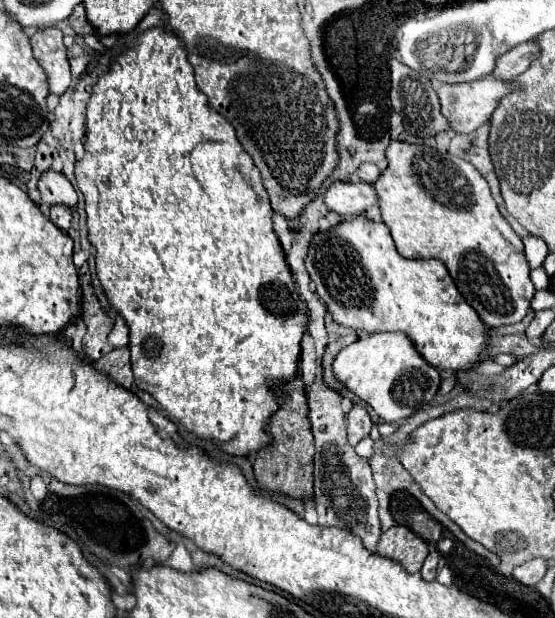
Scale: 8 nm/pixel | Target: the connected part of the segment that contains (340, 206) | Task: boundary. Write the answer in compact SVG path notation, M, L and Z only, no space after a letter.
M332 183L324 191L324 203L342 217L352 217L376 205L376 193L370 183Z

